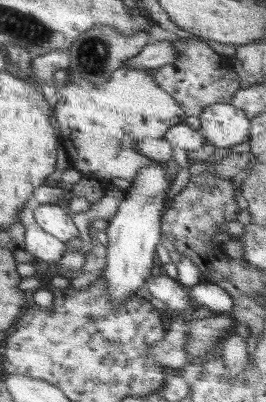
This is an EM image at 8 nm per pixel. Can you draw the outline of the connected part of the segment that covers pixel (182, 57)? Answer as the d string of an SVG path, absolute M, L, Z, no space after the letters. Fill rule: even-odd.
M181 38L173 43L179 54L177 58L158 70L150 70L158 87L164 89L182 109L186 116L199 117L203 110L213 104L224 104L232 101L234 93L239 91L240 78L234 71L232 58L214 52L204 38Z

